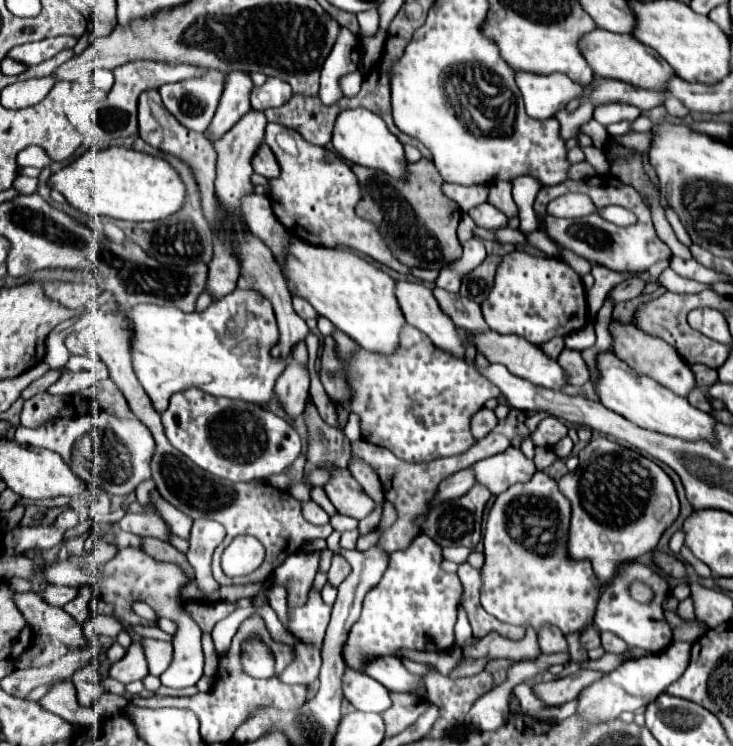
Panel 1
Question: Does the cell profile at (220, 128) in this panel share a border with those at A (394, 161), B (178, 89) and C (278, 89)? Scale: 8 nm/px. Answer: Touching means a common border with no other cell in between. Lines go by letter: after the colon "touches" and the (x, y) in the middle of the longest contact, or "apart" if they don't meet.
A: apart
B: touches (218, 104)
C: touches (249, 98)

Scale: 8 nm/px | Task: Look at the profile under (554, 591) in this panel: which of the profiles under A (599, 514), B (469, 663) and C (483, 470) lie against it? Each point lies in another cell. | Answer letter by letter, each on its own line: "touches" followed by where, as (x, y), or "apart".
A: touches (568, 536)
B: touches (531, 628)
C: touches (515, 483)

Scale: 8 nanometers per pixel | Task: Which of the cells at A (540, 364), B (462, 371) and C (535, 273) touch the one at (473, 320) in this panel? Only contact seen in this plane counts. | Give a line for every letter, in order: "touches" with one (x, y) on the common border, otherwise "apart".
A: touches (472, 330)
B: apart
C: touches (483, 317)

